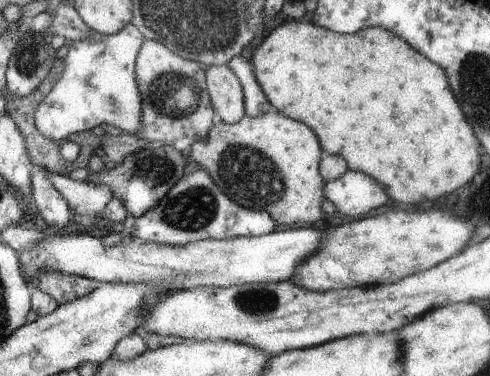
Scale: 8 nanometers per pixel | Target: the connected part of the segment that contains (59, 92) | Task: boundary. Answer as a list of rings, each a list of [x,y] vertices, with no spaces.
[[[129,22],[115,34],[102,35],[91,31],[87,39],[73,41],[68,46],[67,53],[61,58],[64,67],[60,72],[60,77],[32,114],[35,128],[39,134],[59,143],[71,135],[87,134],[93,126],[98,124],[111,124],[122,130],[123,133],[135,134],[140,127],[142,110],[141,95],[135,80],[134,62],[143,39],[144,36],[141,32]]]

